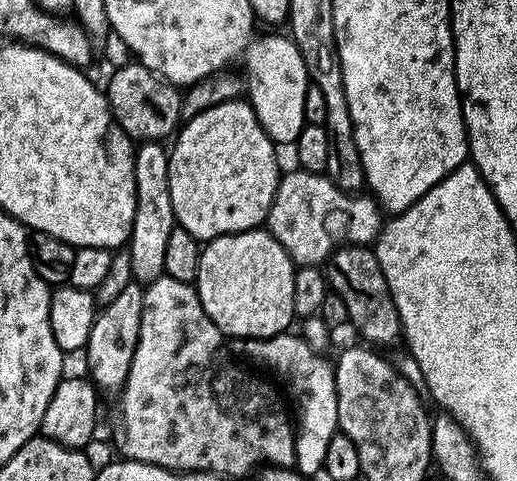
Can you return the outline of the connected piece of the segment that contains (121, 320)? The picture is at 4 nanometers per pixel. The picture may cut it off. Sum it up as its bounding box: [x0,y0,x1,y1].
[84,282,143,389]

